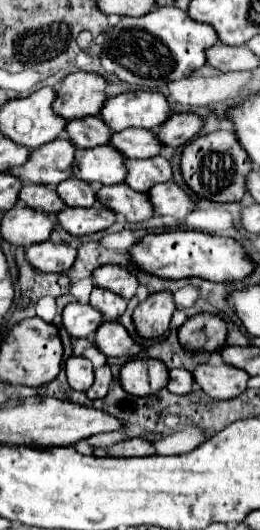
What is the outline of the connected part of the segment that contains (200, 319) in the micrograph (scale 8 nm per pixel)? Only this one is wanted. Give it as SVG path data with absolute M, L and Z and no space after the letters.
M197 313L179 327L179 341L191 351L217 351L227 339L227 325L219 315Z

